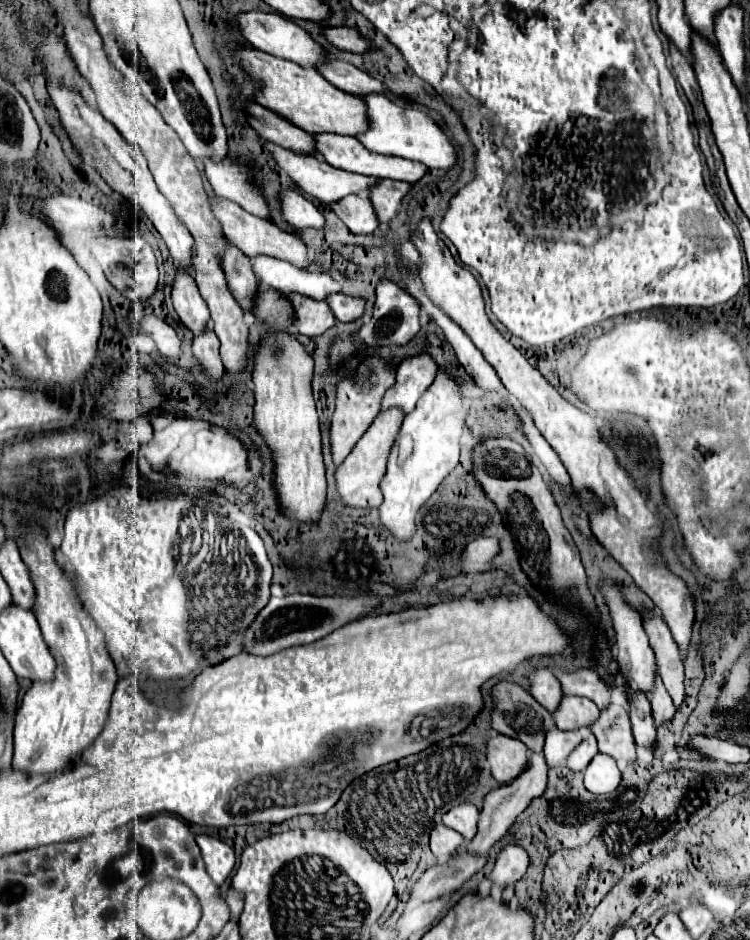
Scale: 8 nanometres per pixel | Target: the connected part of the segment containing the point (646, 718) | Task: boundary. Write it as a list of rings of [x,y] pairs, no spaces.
[[[634,691],[628,699],[628,715],[632,723],[632,733],[636,745],[650,745],[656,739],[656,725],[650,713],[650,703],[646,693]]]

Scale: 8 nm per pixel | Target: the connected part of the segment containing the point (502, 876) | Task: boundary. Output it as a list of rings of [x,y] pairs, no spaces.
[[[508,845],[500,851],[494,871],[490,873],[490,881],[492,881],[492,885],[496,885],[500,889],[514,887],[526,873],[526,867],[528,867],[526,851],[518,845]]]

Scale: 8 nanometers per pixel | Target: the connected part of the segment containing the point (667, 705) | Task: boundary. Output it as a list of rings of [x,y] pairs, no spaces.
[[[656,677],[656,683],[654,683],[654,691],[650,693],[650,703],[652,703],[652,711],[654,711],[654,717],[656,717],[656,725],[660,725],[662,721],[668,721],[676,707],[674,707],[674,701],[670,697],[670,693],[664,689],[660,677]]]

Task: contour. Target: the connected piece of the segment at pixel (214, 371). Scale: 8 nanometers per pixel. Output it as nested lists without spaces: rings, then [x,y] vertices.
[[[210,331],[210,333],[202,333],[194,337],[192,343],[192,353],[194,359],[200,363],[202,371],[206,373],[208,379],[212,381],[220,381],[224,375],[224,367],[220,361],[220,353],[218,353],[218,337]]]

